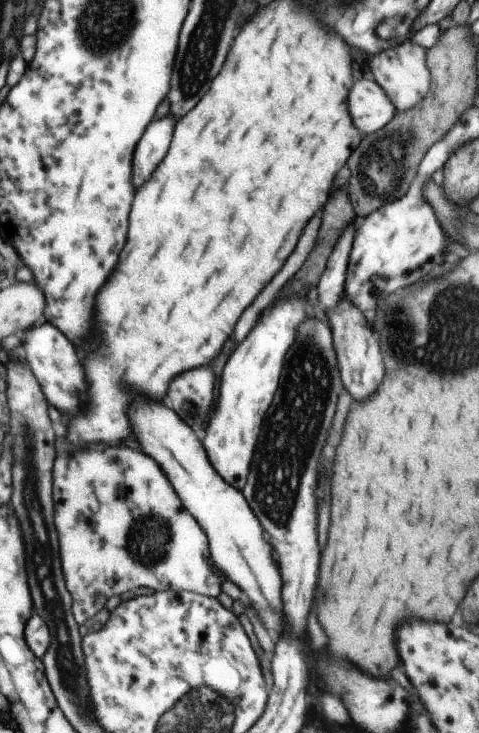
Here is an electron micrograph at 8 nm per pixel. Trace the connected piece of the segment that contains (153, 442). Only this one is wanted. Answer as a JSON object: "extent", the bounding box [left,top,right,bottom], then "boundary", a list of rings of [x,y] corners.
{"extent":[128,400,284,634],"boundary":[[[132,400],[128,412],[132,432],[140,442],[142,452],[158,462],[184,508],[198,520],[200,528],[204,528],[210,544],[210,556],[216,568],[222,570],[222,574],[250,598],[264,626],[280,634],[284,628],[280,572],[272,560],[272,548],[264,540],[264,530],[242,492],[226,484],[214,472],[198,436],[192,428],[188,428],[188,424],[182,422],[174,410],[156,400]]]}

